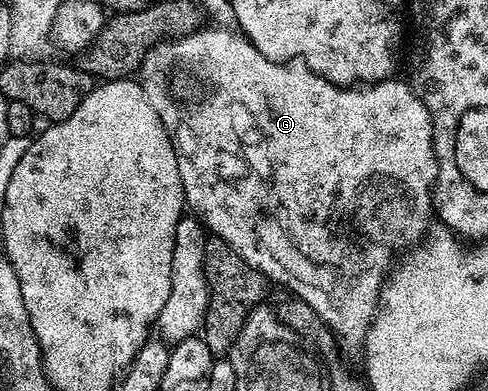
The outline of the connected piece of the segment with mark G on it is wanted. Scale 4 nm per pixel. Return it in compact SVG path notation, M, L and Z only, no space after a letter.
M201 29L181 39L157 43L148 50L138 72L141 89L146 93L150 105L154 105L162 125L172 138L172 148L178 157L178 177L182 177L185 204L215 238L226 241L226 245L237 251L254 270L261 271L265 279L273 284L281 283L282 286L289 287L295 298L310 305L325 325L341 338L343 336L356 345L363 344L367 326L378 306L391 247L403 235L418 230L428 211L430 215L433 210L432 184L438 164L432 149L432 118L411 86L404 81L399 83L396 77L383 79L381 83L364 85L359 89L337 87L324 76L315 75L308 67L293 65L291 62L275 63L262 57L256 46L235 30L208 30Z

